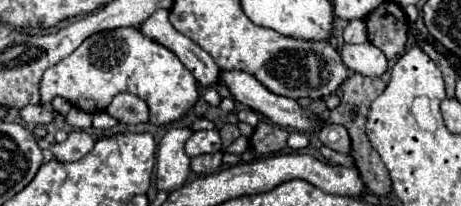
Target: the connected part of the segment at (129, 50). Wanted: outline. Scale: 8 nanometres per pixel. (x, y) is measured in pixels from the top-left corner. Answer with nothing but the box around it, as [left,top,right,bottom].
[40,28,200,126]

